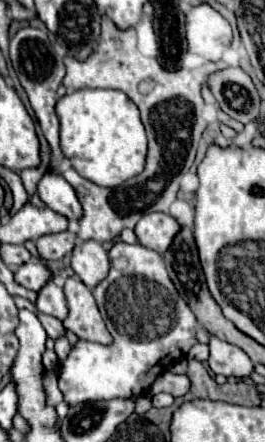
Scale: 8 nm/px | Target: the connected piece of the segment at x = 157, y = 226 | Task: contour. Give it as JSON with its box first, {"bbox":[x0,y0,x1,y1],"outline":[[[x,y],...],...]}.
{"bbox":[135,212,179,254],"outline":[[[151,212],[147,216],[141,216],[141,220],[135,226],[135,236],[139,244],[163,254],[173,236],[179,232],[179,222],[163,212]]]}

